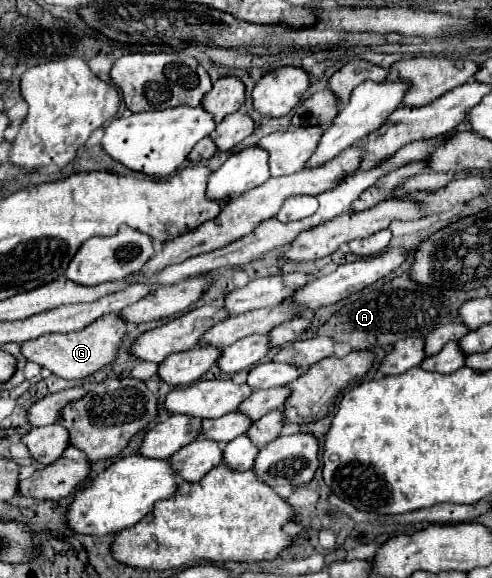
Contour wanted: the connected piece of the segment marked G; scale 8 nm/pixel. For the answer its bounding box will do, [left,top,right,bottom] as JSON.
[20,314,126,380]

